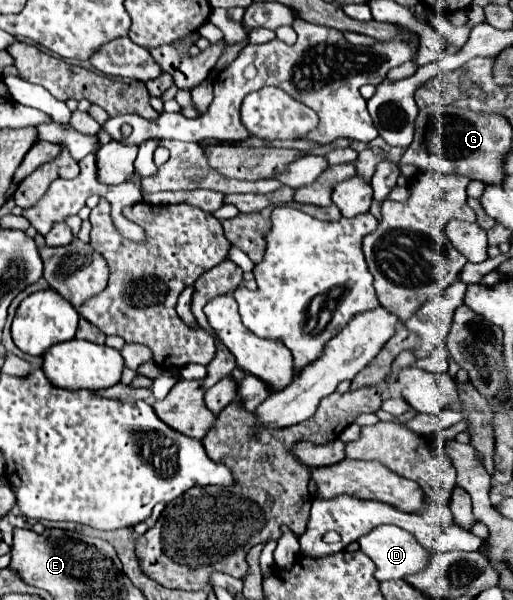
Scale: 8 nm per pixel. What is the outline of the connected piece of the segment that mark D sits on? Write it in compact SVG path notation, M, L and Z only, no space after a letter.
M377 526L369 534L365 534L365 538L359 540L359 546L361 546L361 552L365 552L375 562L377 566L375 578L379 582L399 580L399 578L407 578L409 574L417 574L425 570L425 566L429 566L429 558L433 556L431 550L425 550L425 546L421 546L413 538L413 534L409 534L407 530L401 530L399 526Z

